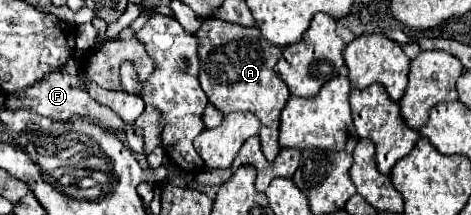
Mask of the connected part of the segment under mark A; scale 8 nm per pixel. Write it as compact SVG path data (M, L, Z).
M205 18L197 34L201 58L201 88L205 90L207 98L225 114L249 110L261 120L261 150L265 158L273 162L281 148L277 140L279 116L289 100L289 88L275 72L275 64L283 54L281 48L267 44L267 40L255 28L245 28L217 18Z

